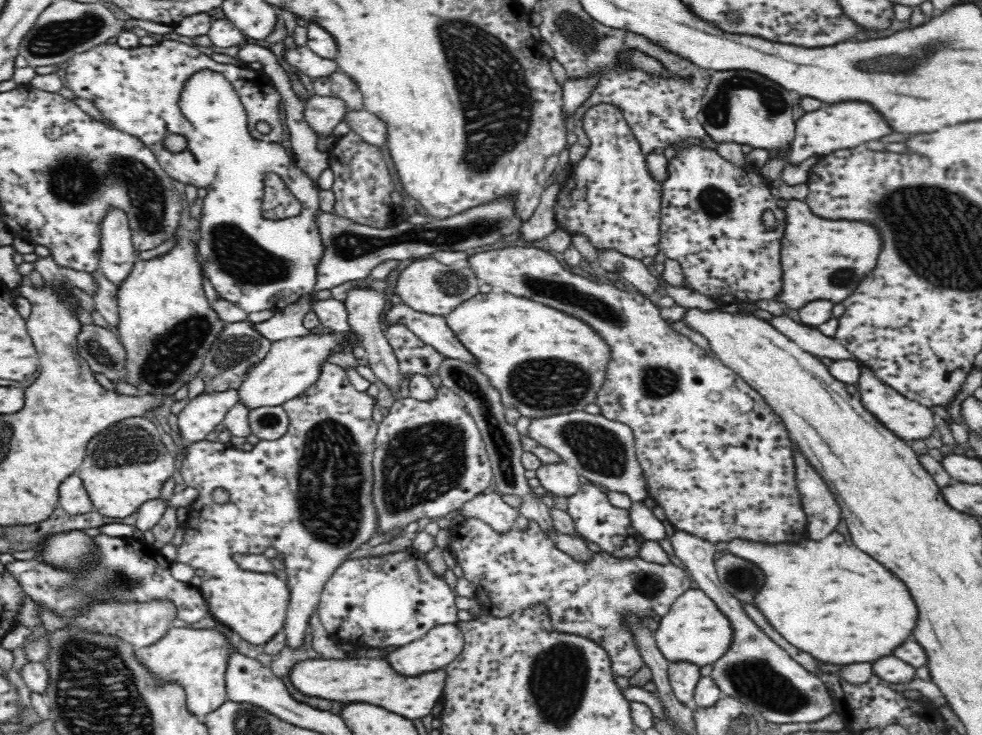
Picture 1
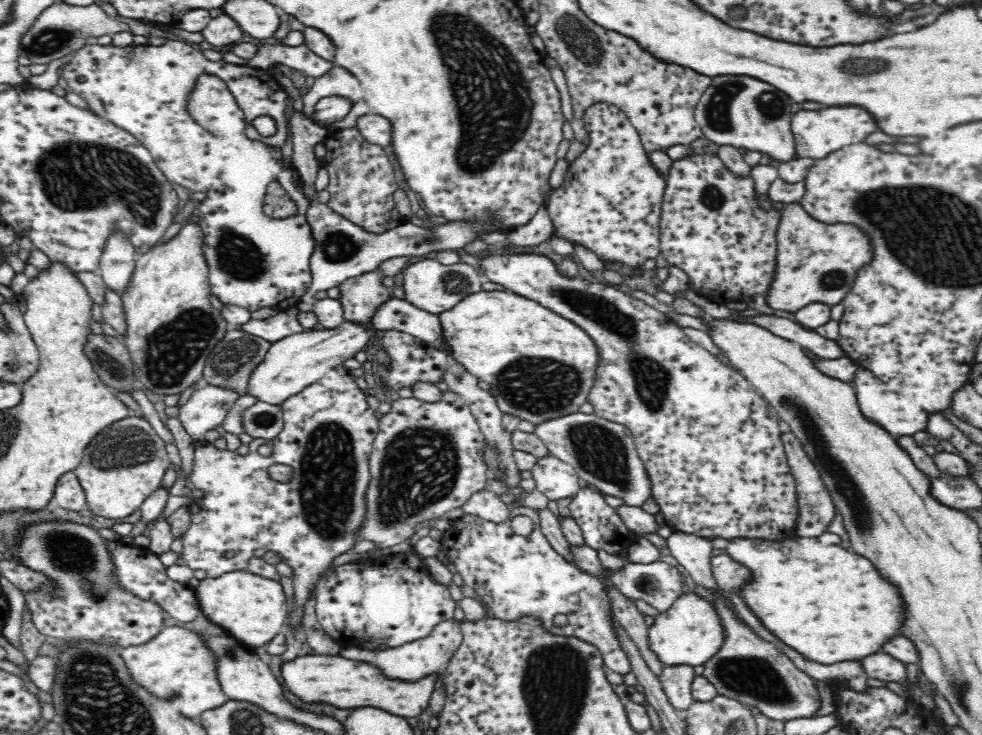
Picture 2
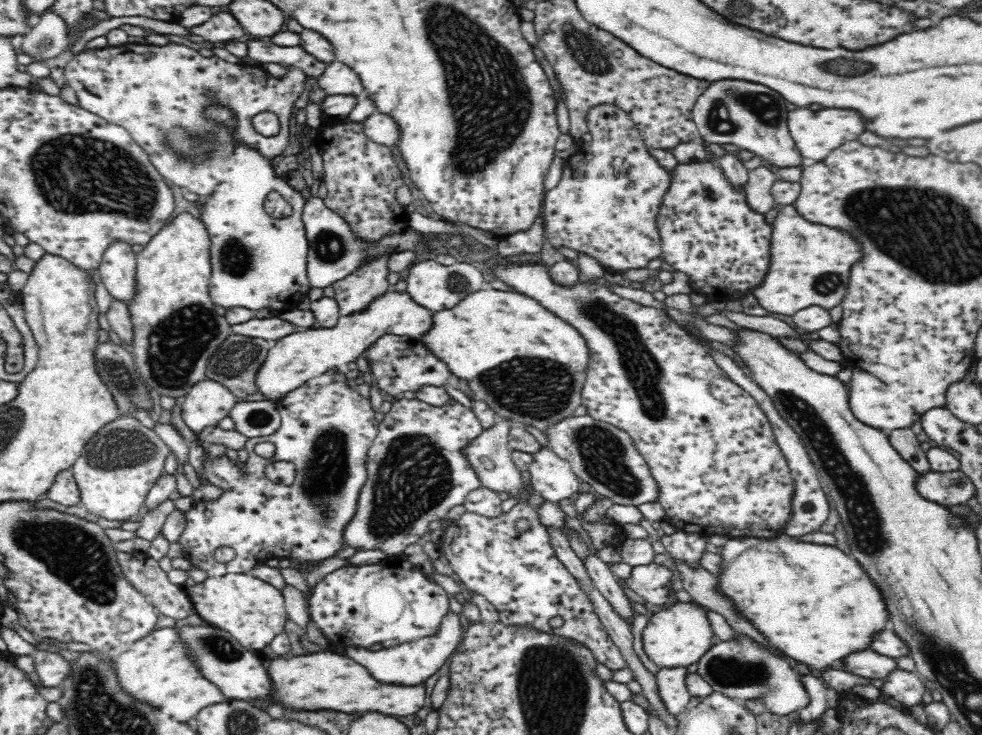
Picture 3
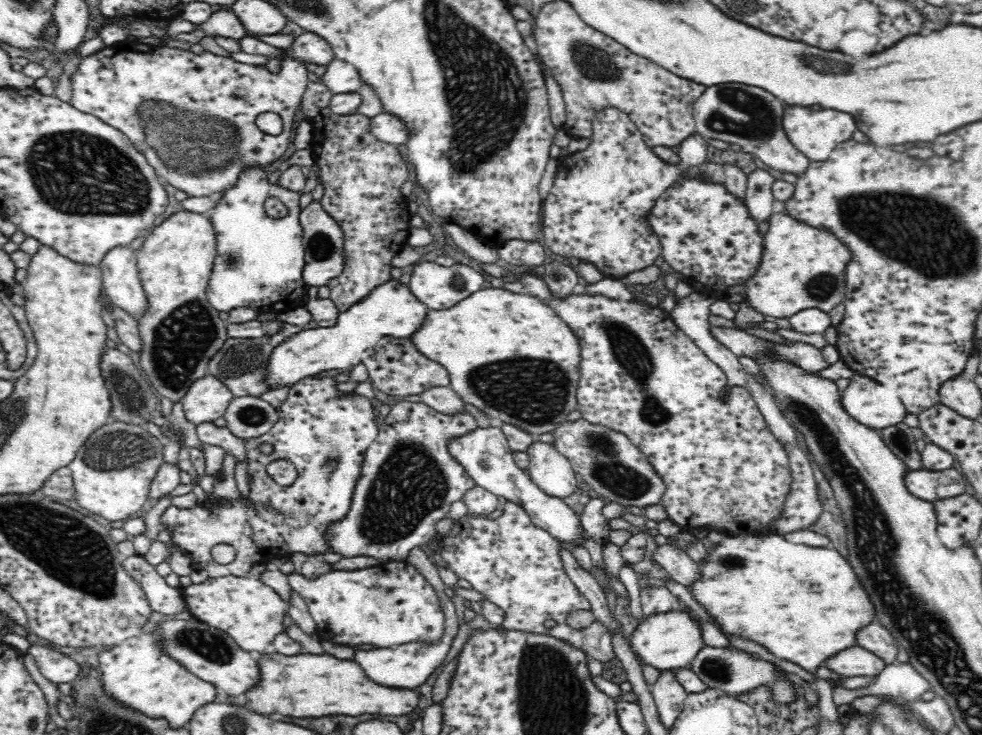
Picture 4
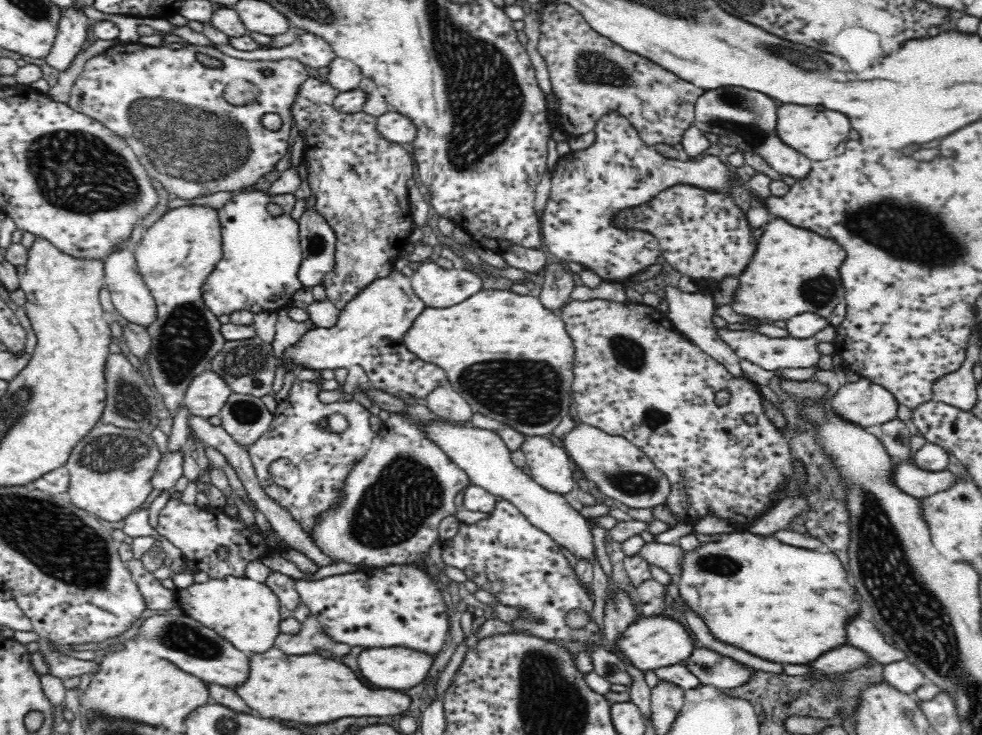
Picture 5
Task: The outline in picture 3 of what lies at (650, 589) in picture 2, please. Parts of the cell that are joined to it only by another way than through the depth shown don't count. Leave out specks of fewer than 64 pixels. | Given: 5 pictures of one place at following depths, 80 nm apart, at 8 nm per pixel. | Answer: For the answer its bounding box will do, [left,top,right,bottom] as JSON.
[625,563,672,604]

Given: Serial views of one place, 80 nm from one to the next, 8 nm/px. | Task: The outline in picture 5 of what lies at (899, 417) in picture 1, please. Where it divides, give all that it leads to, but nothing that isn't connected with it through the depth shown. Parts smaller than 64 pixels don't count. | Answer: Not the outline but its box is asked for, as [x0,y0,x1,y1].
[826,378,896,430]

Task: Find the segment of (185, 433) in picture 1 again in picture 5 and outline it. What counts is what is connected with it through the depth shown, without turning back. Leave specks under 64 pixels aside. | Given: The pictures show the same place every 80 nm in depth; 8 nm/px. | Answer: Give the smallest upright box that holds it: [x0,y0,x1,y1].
[183,368,232,419]

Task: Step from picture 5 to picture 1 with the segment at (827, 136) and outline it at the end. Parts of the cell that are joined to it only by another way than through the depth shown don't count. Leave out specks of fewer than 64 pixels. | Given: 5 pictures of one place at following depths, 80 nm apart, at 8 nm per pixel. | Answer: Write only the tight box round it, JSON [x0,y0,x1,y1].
[786,102,892,164]

